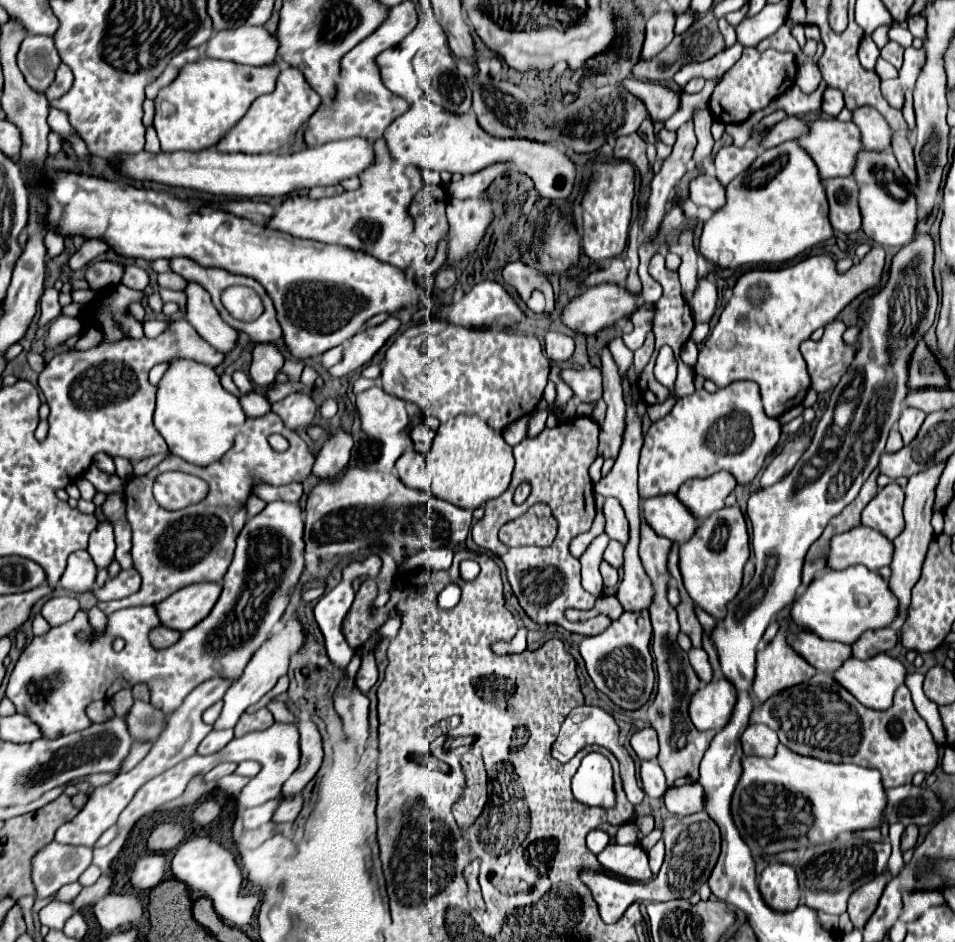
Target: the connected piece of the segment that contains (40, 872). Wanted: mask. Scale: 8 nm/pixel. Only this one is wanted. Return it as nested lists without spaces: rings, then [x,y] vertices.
[[[52,841],[32,859],[32,881],[38,897],[48,897],[60,887],[78,881],[88,865],[92,865],[92,849]]]

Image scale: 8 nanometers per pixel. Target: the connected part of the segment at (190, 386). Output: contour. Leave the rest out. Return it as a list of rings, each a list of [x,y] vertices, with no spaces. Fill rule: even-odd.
[[[188,359],[170,361],[170,369],[158,383],[154,411],[154,425],[166,439],[170,453],[192,465],[210,465],[232,449],[244,421],[240,401],[220,385],[220,377],[212,367]]]

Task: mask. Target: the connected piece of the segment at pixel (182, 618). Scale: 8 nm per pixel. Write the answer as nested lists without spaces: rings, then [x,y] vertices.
[[[212,581],[192,583],[172,593],[160,605],[156,605],[156,611],[160,613],[162,625],[184,633],[192,629],[196,623],[200,623],[212,611],[220,593],[222,593],[220,583]]]

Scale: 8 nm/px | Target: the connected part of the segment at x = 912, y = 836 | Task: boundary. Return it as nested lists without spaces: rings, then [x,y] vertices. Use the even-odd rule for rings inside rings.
[[[912,824],[905,828],[900,841],[900,851],[908,851],[917,844],[919,828]]]

